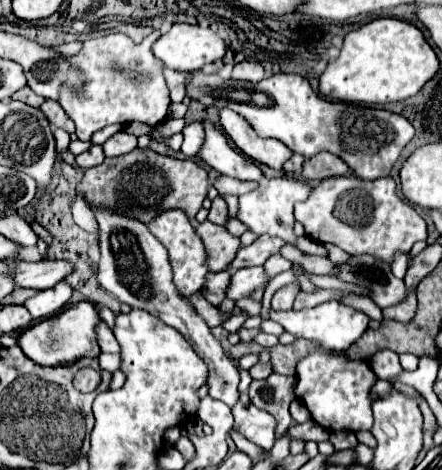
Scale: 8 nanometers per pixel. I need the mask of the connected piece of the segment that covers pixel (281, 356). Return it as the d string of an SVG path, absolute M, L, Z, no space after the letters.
M296 339L290 345L272 347L268 351L270 361L272 361L272 371L280 373L280 375L294 375L294 367L296 367L298 359L302 359L302 355L306 355L306 351L310 351L310 343L306 343L306 339Z

